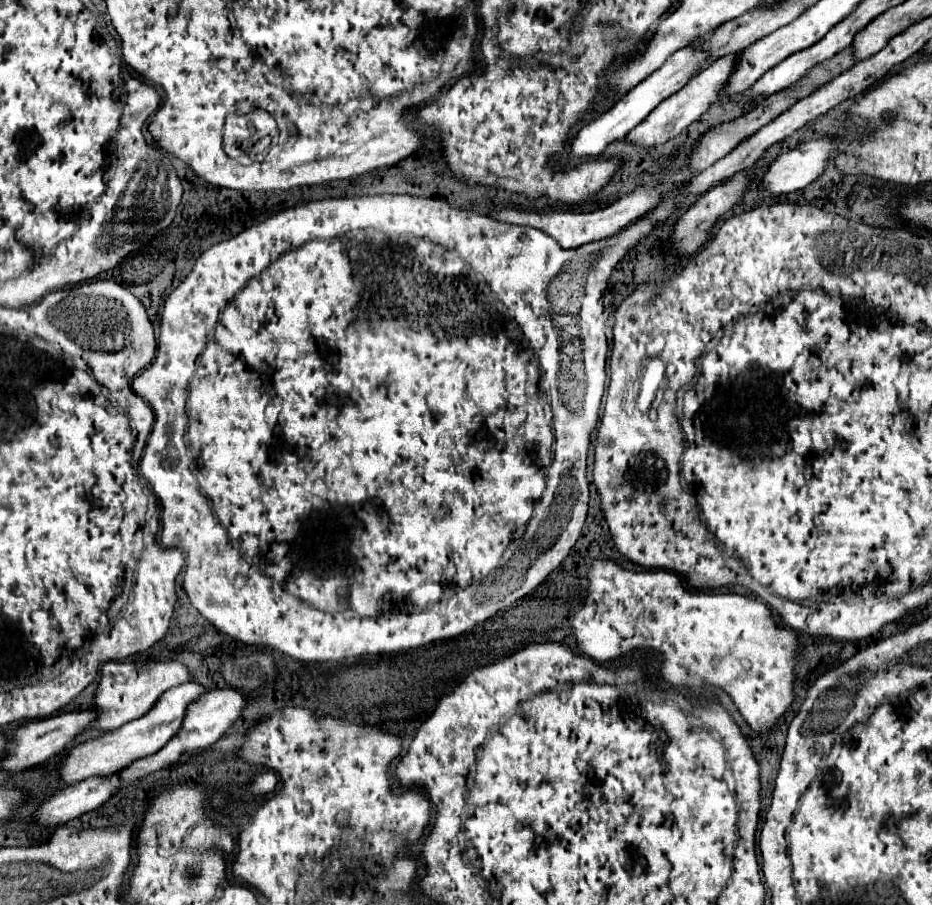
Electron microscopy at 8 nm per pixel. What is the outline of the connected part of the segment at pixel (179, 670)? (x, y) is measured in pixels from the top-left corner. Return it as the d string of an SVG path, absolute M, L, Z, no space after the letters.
M175 659L169 661L133 661L133 663L105 663L101 669L101 681L95 691L95 705L99 711L97 729L113 731L131 719L139 719L145 715L157 699L171 687L177 687L181 683L193 681L191 671Z

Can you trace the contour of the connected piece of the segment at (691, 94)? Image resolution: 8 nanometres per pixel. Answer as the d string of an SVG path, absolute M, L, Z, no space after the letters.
M741 51L729 53L721 59L717 59L707 69L703 69L701 73L697 73L683 89L679 89L677 93L667 97L663 103L659 103L655 107L655 111L647 115L645 121L641 121L635 129L631 129L629 141L637 143L637 145L643 145L643 147L651 147L651 145L661 145L661 143L677 137L683 129L687 129L693 121L697 121L715 101L719 101L719 97L721 97L723 89L727 87L731 75L735 73L735 63L737 63L739 55L741 55Z

